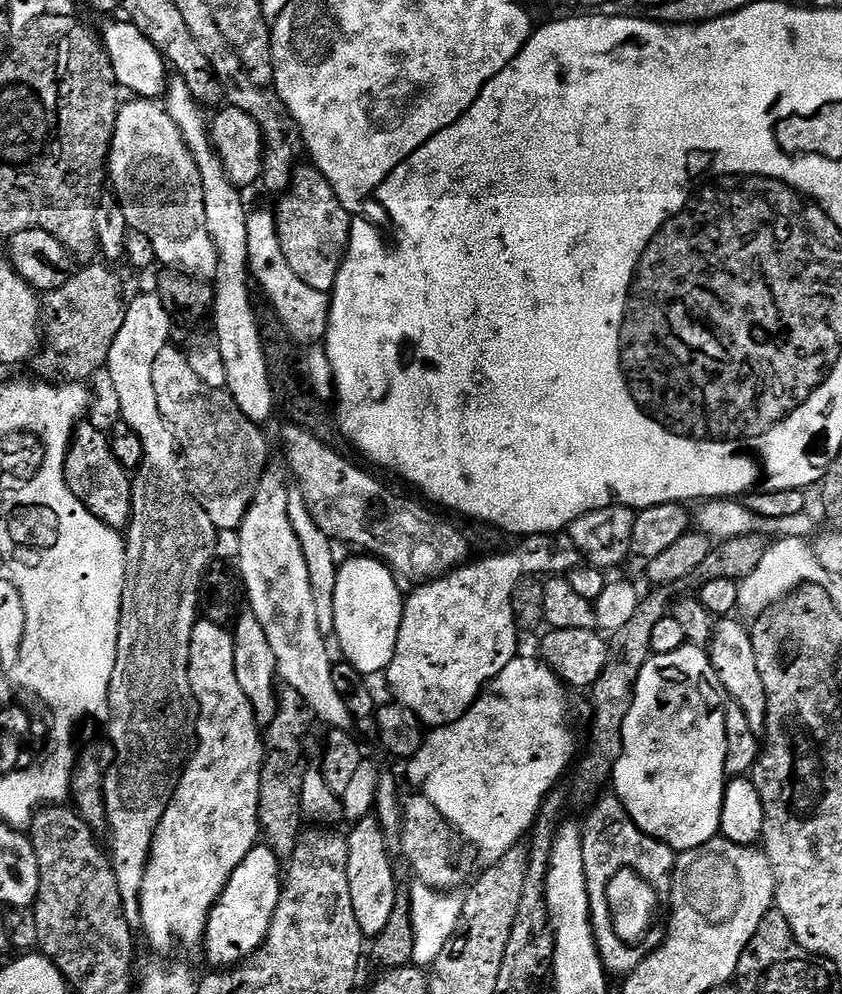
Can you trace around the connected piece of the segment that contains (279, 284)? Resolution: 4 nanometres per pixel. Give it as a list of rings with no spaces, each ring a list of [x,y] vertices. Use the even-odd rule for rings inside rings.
[[[256,214],[248,217],[248,259],[250,261],[251,275],[260,282],[264,296],[272,303],[276,311],[275,319],[280,327],[288,331],[289,337],[297,345],[315,345],[323,341],[328,335],[328,313],[330,311],[329,293],[314,290],[314,286],[306,286],[294,270],[284,260],[280,252],[275,231],[263,228],[264,220]]]

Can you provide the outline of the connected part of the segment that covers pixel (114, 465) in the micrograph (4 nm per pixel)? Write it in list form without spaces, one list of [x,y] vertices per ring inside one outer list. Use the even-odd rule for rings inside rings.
[[[77,423],[72,433],[68,455],[62,460],[64,481],[70,495],[82,506],[86,506],[94,518],[111,528],[127,529],[128,519],[132,516],[132,476],[129,469],[123,468],[118,458],[114,458],[109,433],[99,432],[94,425],[88,423]]]

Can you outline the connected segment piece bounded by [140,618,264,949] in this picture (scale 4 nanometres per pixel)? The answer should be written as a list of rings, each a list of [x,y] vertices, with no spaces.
[[[206,618],[197,619],[190,638],[188,687],[198,709],[194,747],[152,839],[140,891],[140,924],[156,948],[168,948],[175,940],[188,948],[203,945],[210,910],[230,882],[230,874],[262,836],[262,728],[238,686],[232,632]]]

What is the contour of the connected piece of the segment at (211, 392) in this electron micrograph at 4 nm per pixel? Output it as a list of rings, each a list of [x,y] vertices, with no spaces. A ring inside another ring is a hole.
[[[175,346],[164,348],[162,354],[158,354],[158,362],[154,362],[154,394],[158,394],[158,410],[162,410],[166,422],[176,433],[192,496],[200,503],[200,508],[206,510],[210,522],[217,530],[221,533],[235,533],[251,506],[253,493],[250,490],[256,487],[270,464],[268,444],[259,432],[261,429],[238,408],[229,392],[206,386],[202,379],[194,374],[188,356],[180,353]]]

